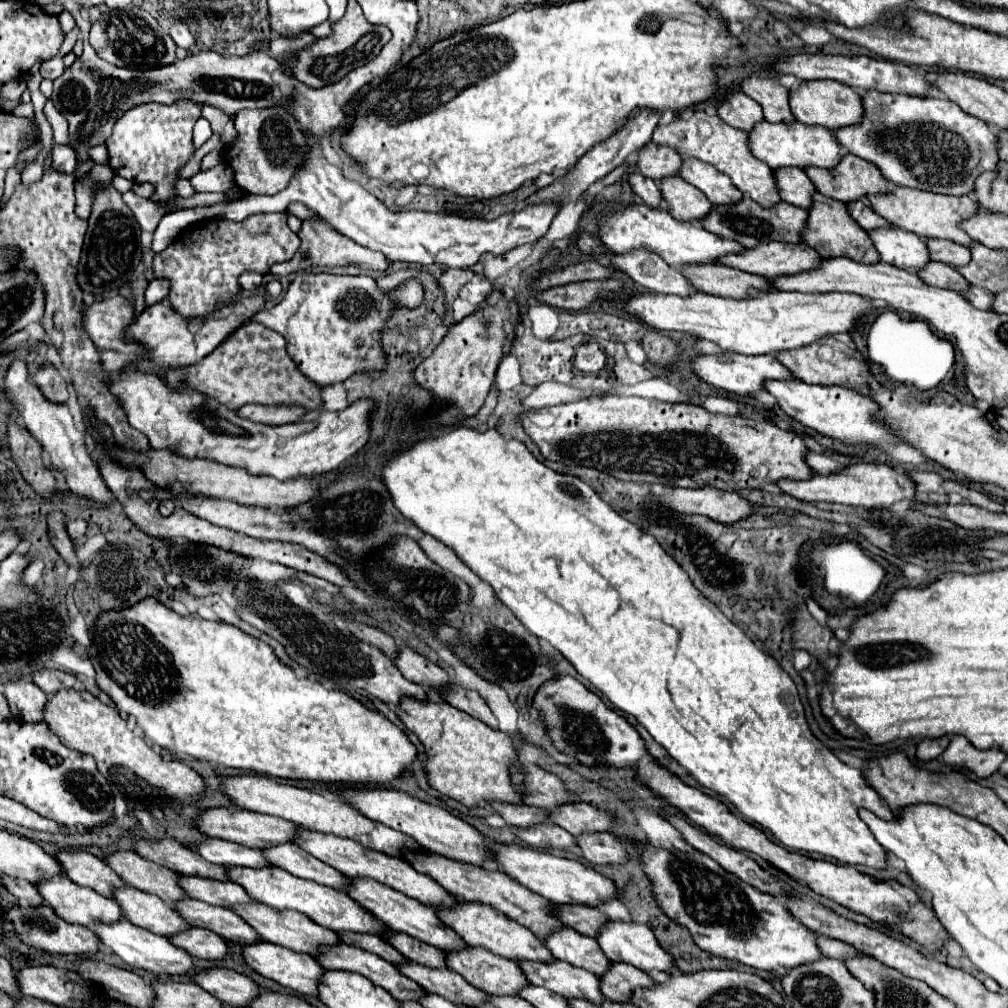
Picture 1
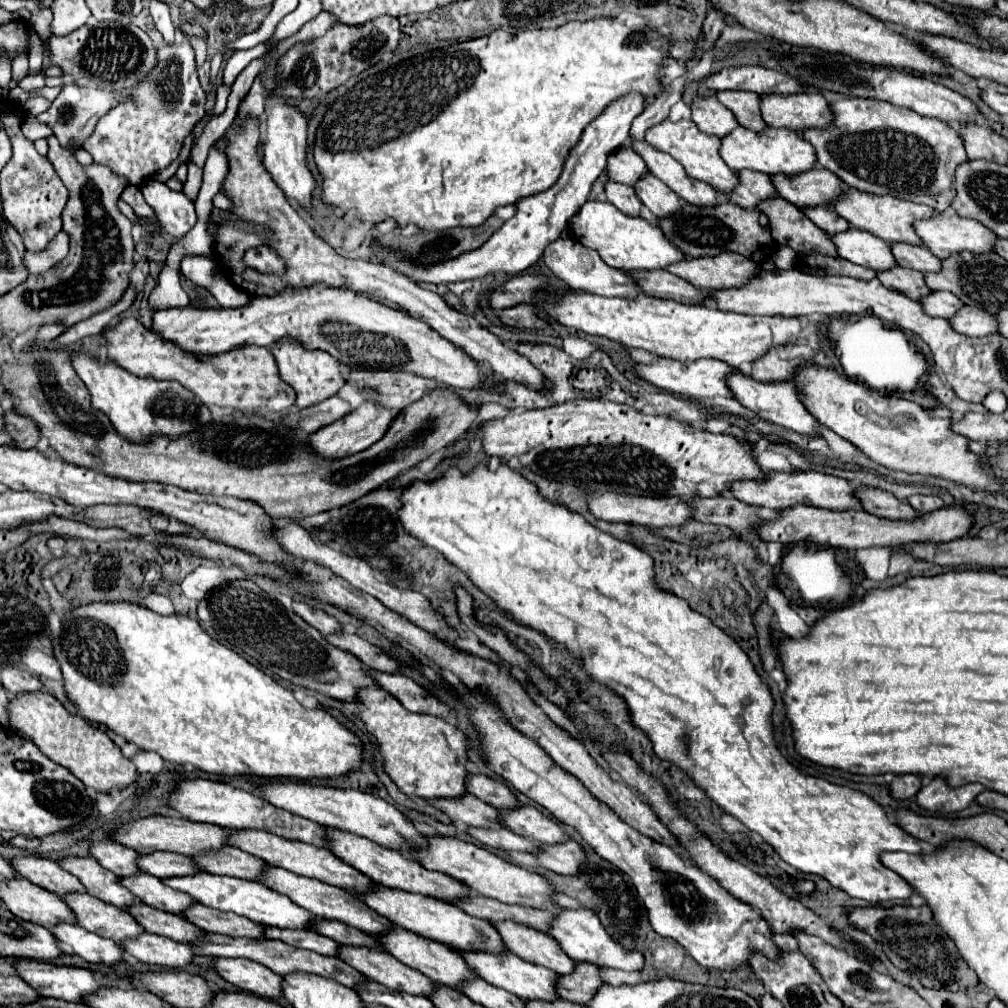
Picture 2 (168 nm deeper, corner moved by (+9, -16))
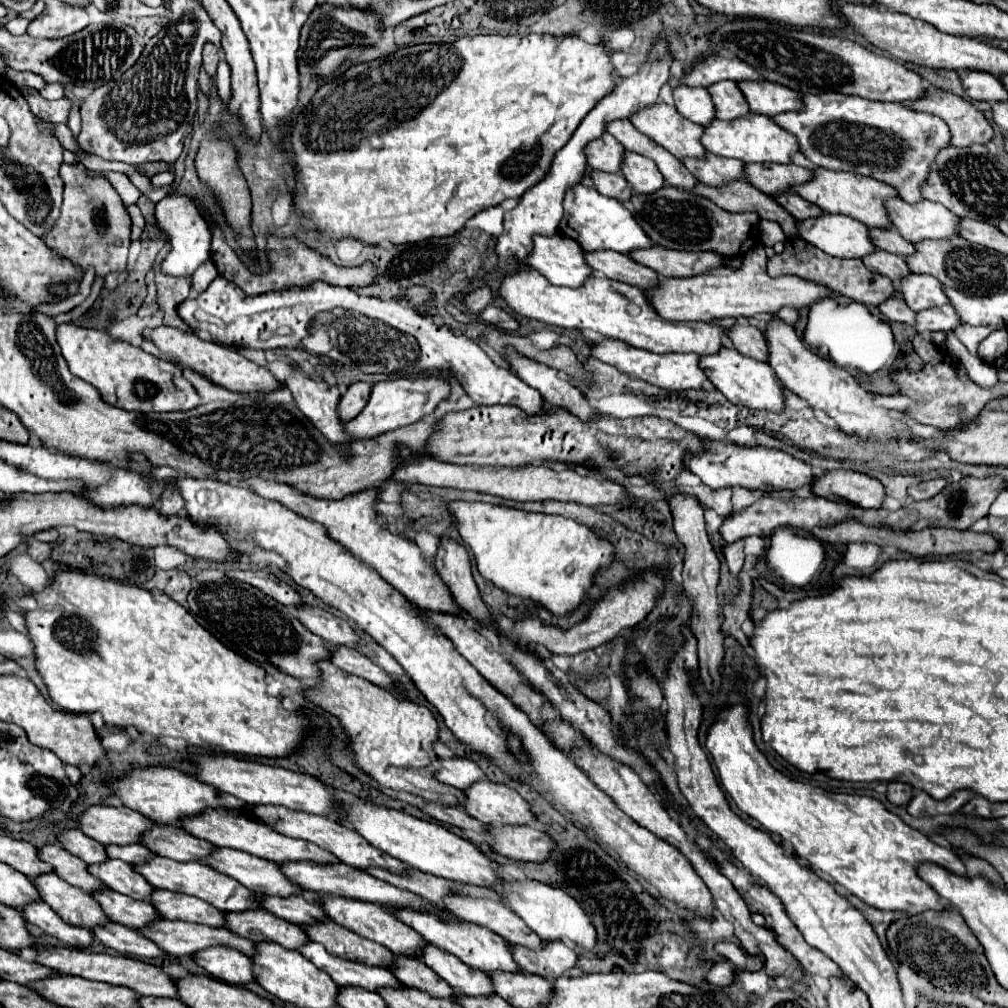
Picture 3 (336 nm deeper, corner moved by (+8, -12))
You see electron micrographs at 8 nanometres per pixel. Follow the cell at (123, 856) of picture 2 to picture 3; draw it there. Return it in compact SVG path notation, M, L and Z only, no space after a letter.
M62 830L56 834L56 840L74 856L78 856L80 860L84 860L86 864L96 864L96 862L104 862L108 860L106 850L100 842L88 838L86 834L82 834L80 830Z

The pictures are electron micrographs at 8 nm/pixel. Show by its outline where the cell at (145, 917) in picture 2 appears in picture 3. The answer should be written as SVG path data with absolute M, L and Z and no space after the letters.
M100 888L90 892L90 896L100 904L102 912L118 924L124 924L128 928L142 928L154 920L158 920L158 912L148 904L134 900L130 896L122 896L110 888Z

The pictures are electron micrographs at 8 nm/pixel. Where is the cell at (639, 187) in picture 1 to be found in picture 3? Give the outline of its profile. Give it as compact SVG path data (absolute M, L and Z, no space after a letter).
M594 170L590 178L594 182L594 188L604 196L616 198L620 202L628 200L632 196L632 188L630 188L630 184L626 184L626 178L622 174L606 174L606 172Z

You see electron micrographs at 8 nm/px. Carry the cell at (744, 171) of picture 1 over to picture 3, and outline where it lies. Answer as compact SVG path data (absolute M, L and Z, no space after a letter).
M664 102L638 110L630 116L630 122L676 158L698 158L706 152L700 144L704 128L686 120L676 112L674 106Z

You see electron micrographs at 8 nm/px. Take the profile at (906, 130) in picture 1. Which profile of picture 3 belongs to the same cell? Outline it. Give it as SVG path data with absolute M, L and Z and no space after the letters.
M822 92L822 94L806 94L802 96L802 108L796 110L796 112L782 112L782 114L776 114L772 116L774 124L778 124L780 128L784 128L786 132L790 132L792 136L796 136L798 140L798 148L800 152L814 164L814 166L820 166L820 168L830 168L830 170L852 170L852 172L860 172L862 176L870 176L870 178L876 178L880 182L886 182L888 186L892 186L898 196L906 202L918 202L922 200L920 192L918 192L918 186L922 186L926 182L926 168L930 168L930 160L934 160L934 156L950 146L950 130L948 126L944 124L942 118L934 116L934 114L924 114L924 112L914 112L906 106L900 106L898 102L874 102L874 100L866 100L866 98L858 98L858 96L842 96L840 92Z

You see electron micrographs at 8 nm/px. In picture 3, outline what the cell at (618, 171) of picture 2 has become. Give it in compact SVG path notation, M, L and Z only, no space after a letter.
M602 134L602 138L596 138L586 144L586 162L594 170L604 170L604 172L620 172L622 164L622 144L614 140L610 134Z

